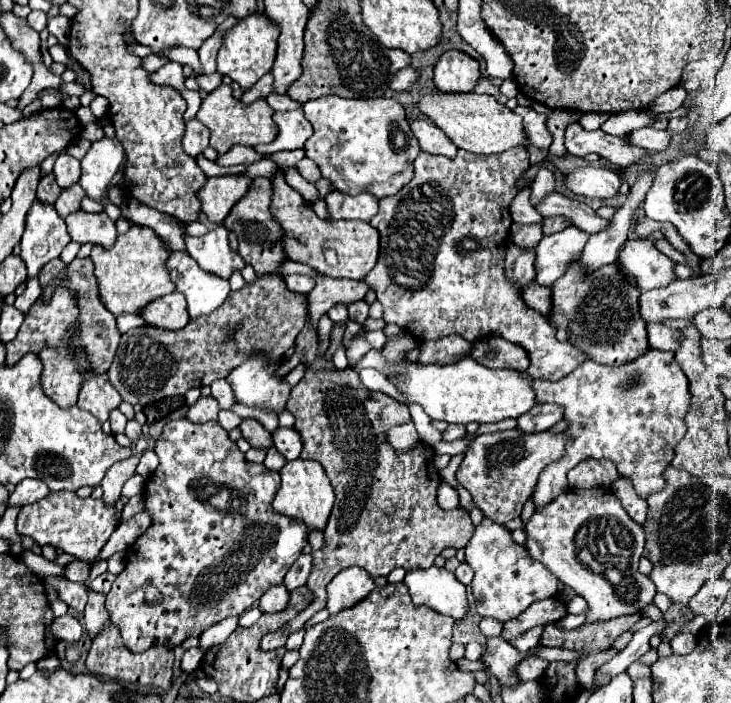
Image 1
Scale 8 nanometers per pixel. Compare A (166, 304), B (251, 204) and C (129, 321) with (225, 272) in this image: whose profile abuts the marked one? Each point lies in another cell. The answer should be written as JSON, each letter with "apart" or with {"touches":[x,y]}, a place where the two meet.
{"A":"apart","B":{"touches":[241,257]},"C":"apart"}

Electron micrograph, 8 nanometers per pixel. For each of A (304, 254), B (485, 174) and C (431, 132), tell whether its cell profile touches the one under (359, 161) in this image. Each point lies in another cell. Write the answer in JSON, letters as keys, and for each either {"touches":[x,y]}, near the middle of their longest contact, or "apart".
{"A":"apart","B":{"touches":[407,182]},"C":{"touches":[415,137]}}

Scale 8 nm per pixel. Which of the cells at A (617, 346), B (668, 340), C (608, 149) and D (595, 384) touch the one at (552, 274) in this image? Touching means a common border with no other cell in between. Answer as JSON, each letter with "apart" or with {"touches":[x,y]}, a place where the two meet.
{"A":{"touches":[563,274]},"B":"apart","C":"apart","D":"apart"}

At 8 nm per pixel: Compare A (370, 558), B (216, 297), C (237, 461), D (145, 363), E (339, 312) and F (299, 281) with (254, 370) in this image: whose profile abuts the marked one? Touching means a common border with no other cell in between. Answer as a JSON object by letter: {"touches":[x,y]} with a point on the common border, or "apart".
{"A":{"touches":[287,399]},"B":"apart","C":"apart","D":{"touches":[252,355]},"E":"apart","F":"apart"}

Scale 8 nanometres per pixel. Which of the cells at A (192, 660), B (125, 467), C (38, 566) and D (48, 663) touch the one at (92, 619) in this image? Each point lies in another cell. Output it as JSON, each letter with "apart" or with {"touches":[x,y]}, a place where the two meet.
{"A":"apart","B":"apart","C":"apart","D":"apart"}

